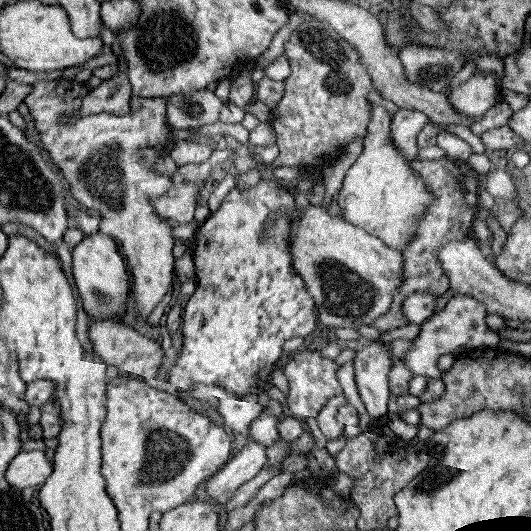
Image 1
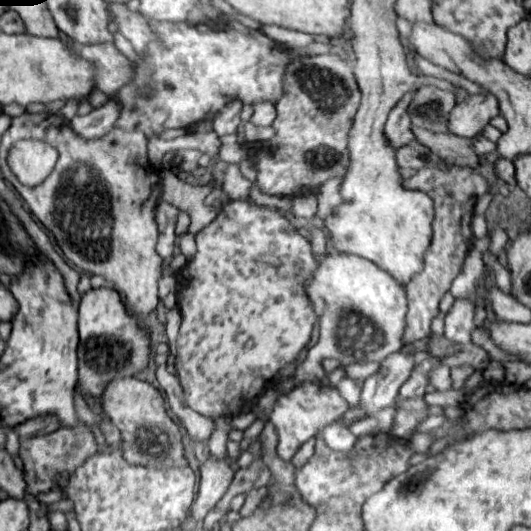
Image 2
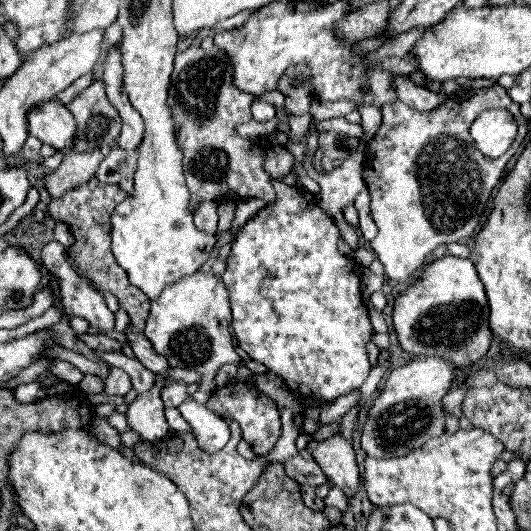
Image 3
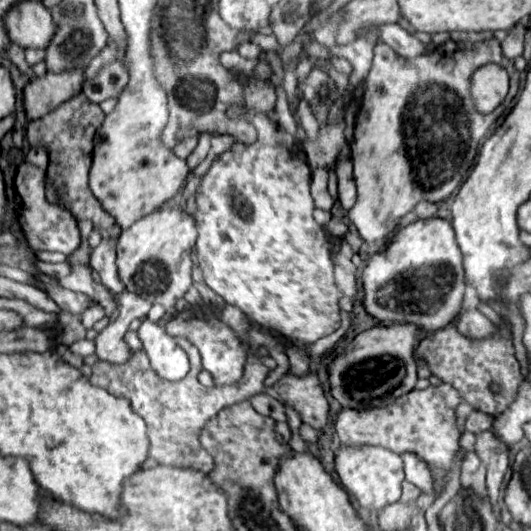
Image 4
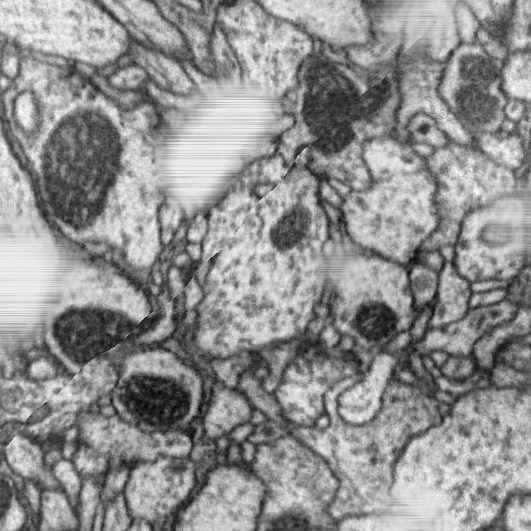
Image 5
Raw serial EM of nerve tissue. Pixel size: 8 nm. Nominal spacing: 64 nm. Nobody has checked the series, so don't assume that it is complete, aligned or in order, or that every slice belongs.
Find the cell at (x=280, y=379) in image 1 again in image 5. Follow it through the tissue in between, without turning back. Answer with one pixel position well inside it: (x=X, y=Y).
(x=300, y=481)

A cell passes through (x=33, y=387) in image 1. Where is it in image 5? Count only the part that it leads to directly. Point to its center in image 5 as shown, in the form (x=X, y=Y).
(x=42, y=368)

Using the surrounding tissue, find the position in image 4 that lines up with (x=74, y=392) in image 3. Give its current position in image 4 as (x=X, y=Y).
(x=48, y=320)

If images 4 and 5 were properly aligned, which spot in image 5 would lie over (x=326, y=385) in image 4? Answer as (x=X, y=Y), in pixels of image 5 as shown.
(x=201, y=403)

